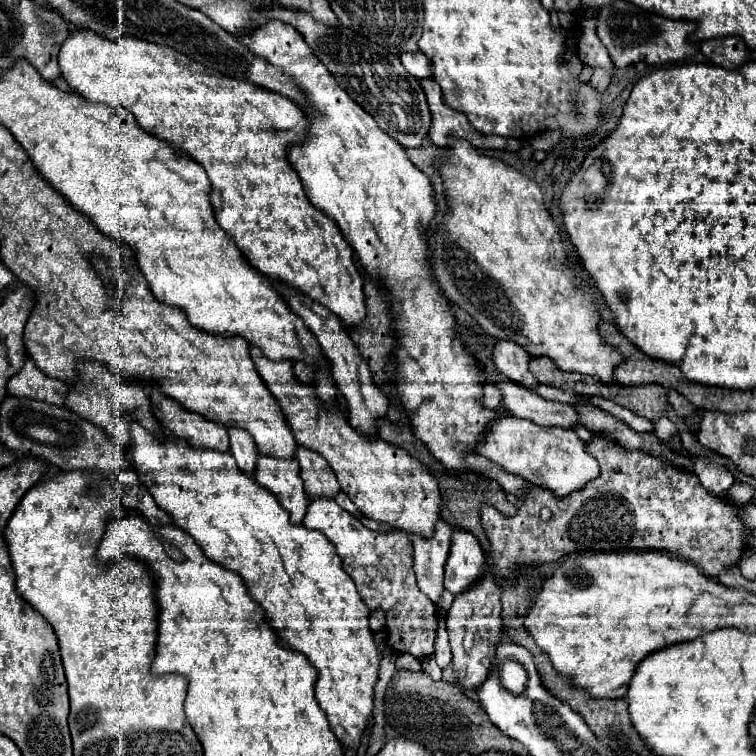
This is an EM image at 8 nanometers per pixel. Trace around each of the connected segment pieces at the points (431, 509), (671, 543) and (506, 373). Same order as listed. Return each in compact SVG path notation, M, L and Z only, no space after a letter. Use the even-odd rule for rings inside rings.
M251 347L251 355L255 359L255 367L275 395L281 405L287 423L295 435L295 441L325 457L329 467L333 469L341 489L349 495L349 499L359 507L359 511L375 521L389 523L393 529L401 529L407 533L415 533L419 537L431 539L435 533L435 523L441 517L441 495L435 477L405 449L389 445L377 439L365 439L357 431L351 429L347 417L339 409L325 411L315 397L313 385L301 385L291 375L293 361L271 361L259 349Z
M595 435L591 443L587 443L587 451L599 461L601 475L587 483L579 495L571 495L571 499L555 499L551 491L543 491L541 487L531 485L531 495L525 499L515 517L503 517L493 507L483 511L483 529L487 531L491 551L489 559L499 567L499 571L511 571L515 565L525 563L549 563L565 557L569 553L599 553L599 551L631 551L631 549L655 549L667 551L673 557L689 559L695 563L705 575L717 577L723 569L737 565L743 551L747 549L747 533L743 531L739 519L739 507L727 499L715 497L707 493L697 475L683 473L679 469L663 465L657 457L645 455L641 451L627 451L605 435Z
M497 341L493 349L493 363L503 377L527 389L537 389L539 381L529 371L529 359L531 355L527 355L517 343L511 341Z

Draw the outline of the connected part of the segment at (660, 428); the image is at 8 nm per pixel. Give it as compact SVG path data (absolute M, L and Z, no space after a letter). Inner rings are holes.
M667 417L659 419L659 423L655 423L655 431L659 439L671 439L671 437L679 437L675 423L671 423Z

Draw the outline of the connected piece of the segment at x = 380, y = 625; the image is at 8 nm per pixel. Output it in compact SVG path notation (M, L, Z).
M375 609L369 615L369 625L373 631L383 631L385 629L385 611L383 609Z

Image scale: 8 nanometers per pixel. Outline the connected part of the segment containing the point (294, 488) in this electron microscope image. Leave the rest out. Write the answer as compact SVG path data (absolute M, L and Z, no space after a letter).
M259 455L259 467L255 471L255 481L271 491L279 503L291 513L291 523L301 523L307 513L307 493L303 491L303 481L299 477L299 463L287 459L273 459Z

